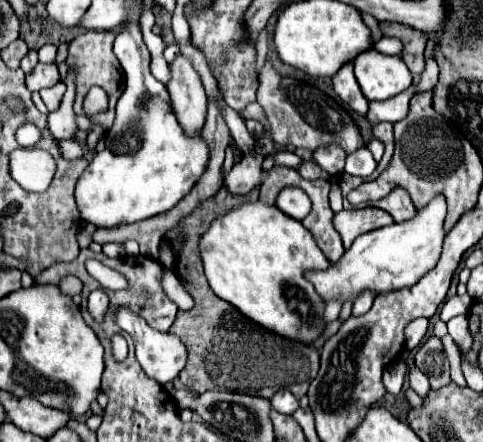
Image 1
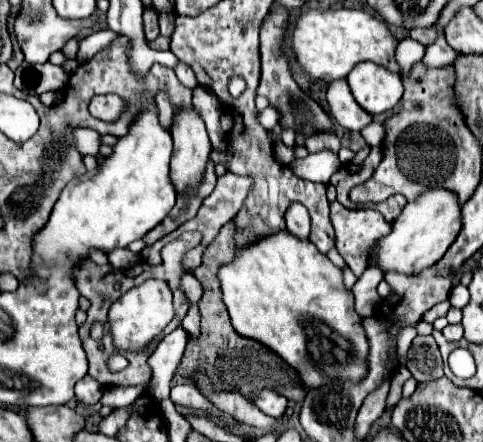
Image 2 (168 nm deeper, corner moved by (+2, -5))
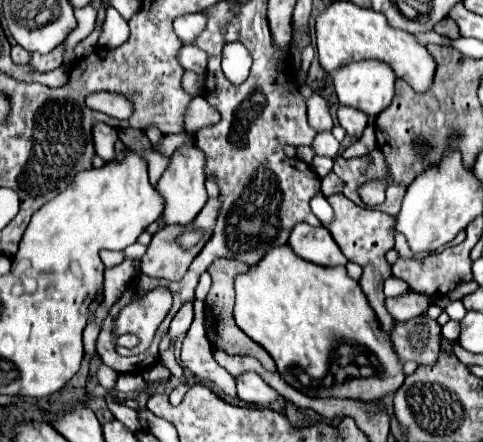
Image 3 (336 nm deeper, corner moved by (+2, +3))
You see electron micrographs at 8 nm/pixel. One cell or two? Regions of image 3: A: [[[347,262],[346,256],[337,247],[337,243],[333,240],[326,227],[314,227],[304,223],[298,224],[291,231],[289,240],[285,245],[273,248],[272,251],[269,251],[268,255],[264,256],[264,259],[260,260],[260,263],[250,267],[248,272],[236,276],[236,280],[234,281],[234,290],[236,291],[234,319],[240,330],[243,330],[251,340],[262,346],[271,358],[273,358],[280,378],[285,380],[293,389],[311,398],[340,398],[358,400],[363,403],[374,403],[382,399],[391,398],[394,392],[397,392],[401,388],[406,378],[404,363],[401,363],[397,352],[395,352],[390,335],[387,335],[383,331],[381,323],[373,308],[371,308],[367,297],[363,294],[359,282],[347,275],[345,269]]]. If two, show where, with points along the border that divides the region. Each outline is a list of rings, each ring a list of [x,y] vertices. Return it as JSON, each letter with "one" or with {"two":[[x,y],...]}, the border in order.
{"A":{"two":[[287,243],[293,252],[308,261],[326,266],[344,265]]}}

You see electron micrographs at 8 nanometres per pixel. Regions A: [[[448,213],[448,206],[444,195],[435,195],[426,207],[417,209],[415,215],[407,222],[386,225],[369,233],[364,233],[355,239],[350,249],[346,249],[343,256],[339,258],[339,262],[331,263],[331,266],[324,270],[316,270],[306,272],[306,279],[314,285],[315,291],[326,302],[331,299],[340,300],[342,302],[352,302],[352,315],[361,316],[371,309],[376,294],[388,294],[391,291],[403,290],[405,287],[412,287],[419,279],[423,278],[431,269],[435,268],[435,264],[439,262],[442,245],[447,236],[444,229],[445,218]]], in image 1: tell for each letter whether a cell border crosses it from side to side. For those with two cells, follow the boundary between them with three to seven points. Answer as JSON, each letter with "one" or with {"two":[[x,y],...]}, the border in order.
{"A":{"two":[[375,294],[370,289],[364,289],[353,302]]}}

